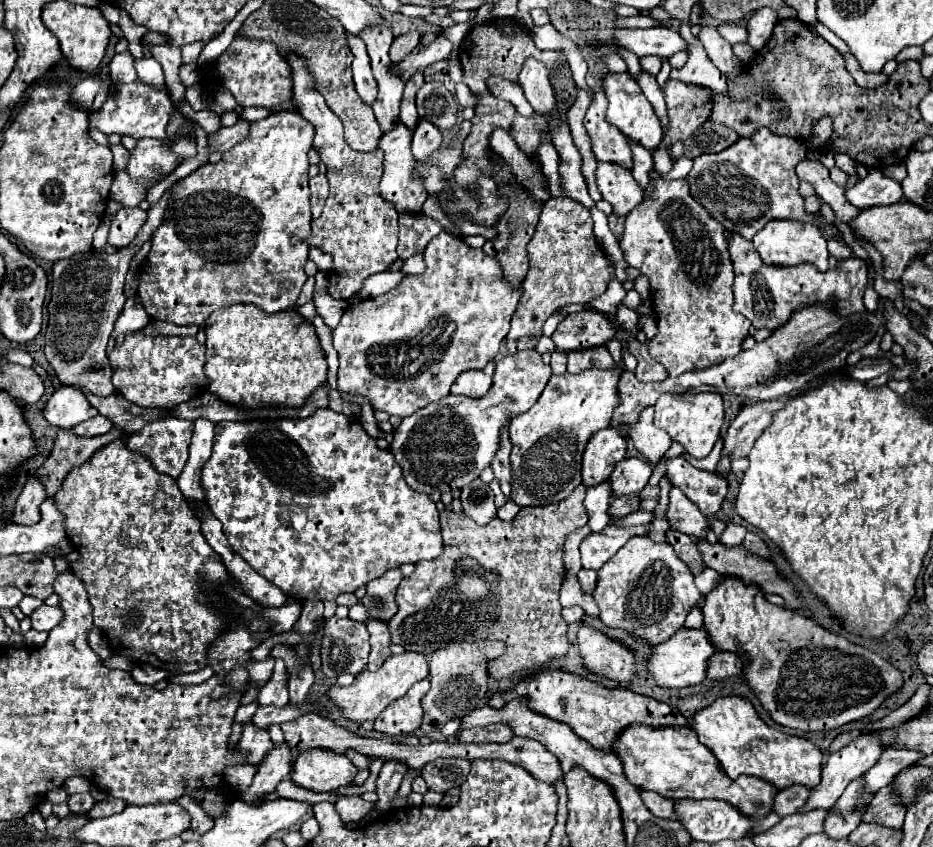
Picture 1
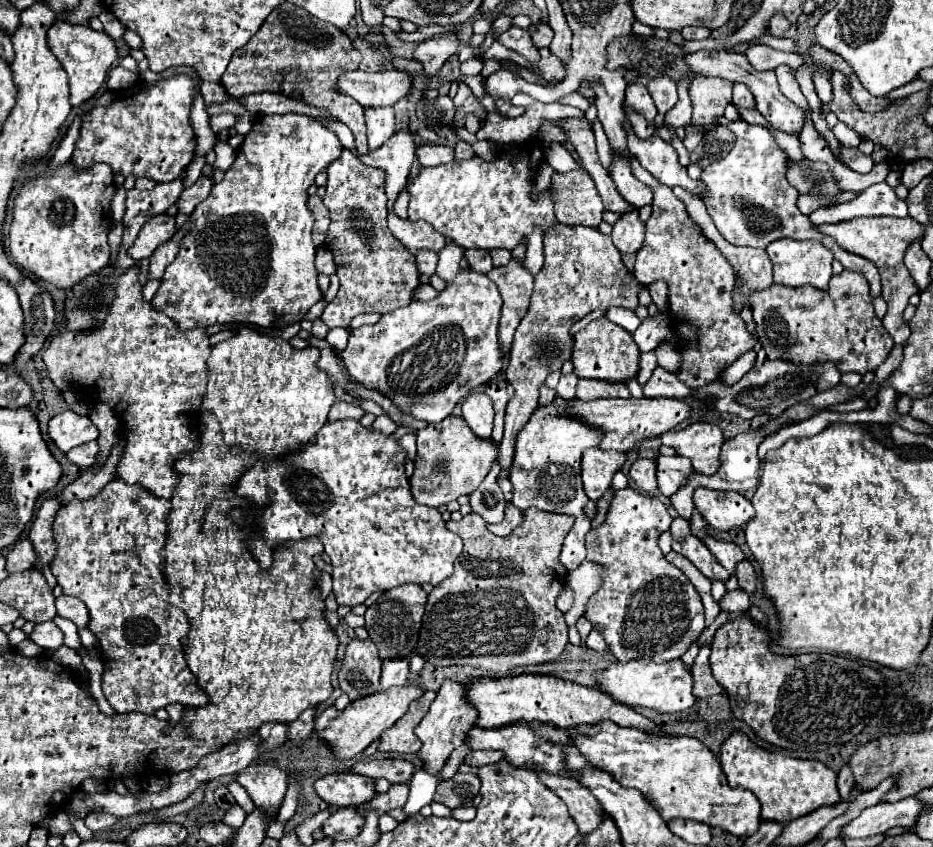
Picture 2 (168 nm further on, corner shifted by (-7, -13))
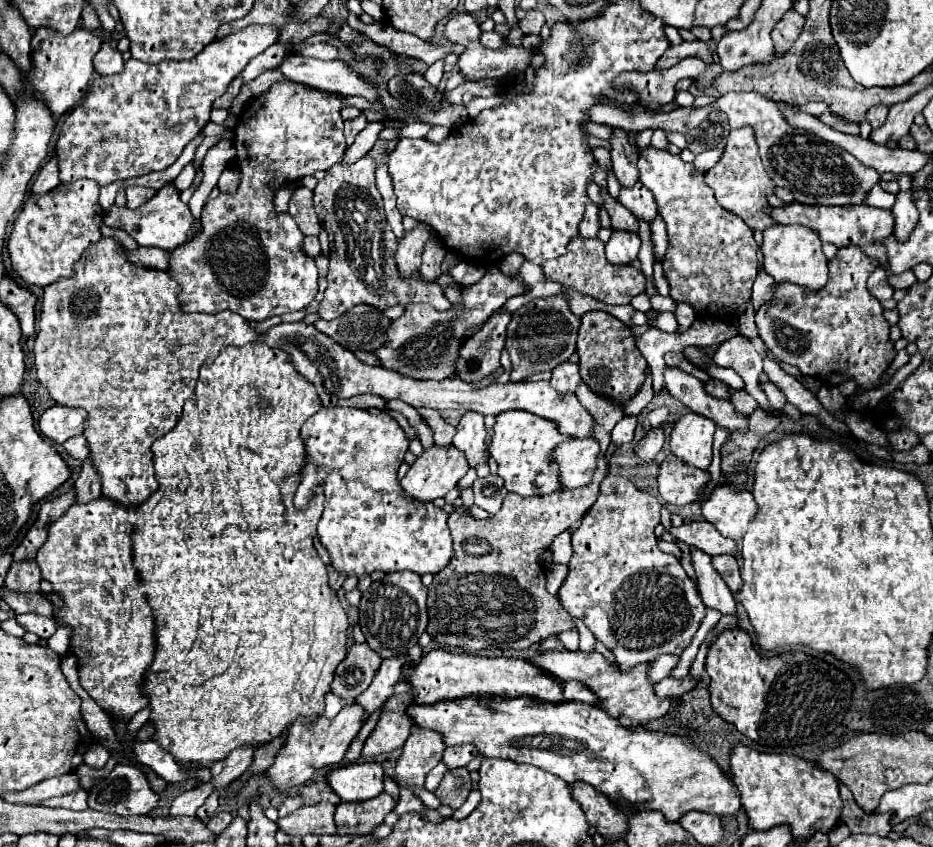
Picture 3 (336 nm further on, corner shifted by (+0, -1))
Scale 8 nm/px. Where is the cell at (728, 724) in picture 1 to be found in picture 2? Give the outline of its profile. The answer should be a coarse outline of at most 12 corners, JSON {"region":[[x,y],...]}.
{"region":[[742,731],[718,759],[762,819],[792,821],[840,801],[824,763],[762,749]]}

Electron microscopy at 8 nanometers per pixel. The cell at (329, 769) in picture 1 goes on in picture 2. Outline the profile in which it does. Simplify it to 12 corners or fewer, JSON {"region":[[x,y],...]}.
{"region":[[330,773],[314,789],[330,807],[360,807],[374,781],[356,773]]}

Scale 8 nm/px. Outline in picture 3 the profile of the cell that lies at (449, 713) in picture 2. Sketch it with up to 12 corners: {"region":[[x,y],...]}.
{"region":[[413,725],[393,781],[423,787],[441,761],[439,733]]}

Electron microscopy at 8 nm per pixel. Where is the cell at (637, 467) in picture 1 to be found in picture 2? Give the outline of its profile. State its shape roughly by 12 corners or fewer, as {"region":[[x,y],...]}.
{"region":[[638,459],[630,479],[642,493],[656,491],[656,461]]}

